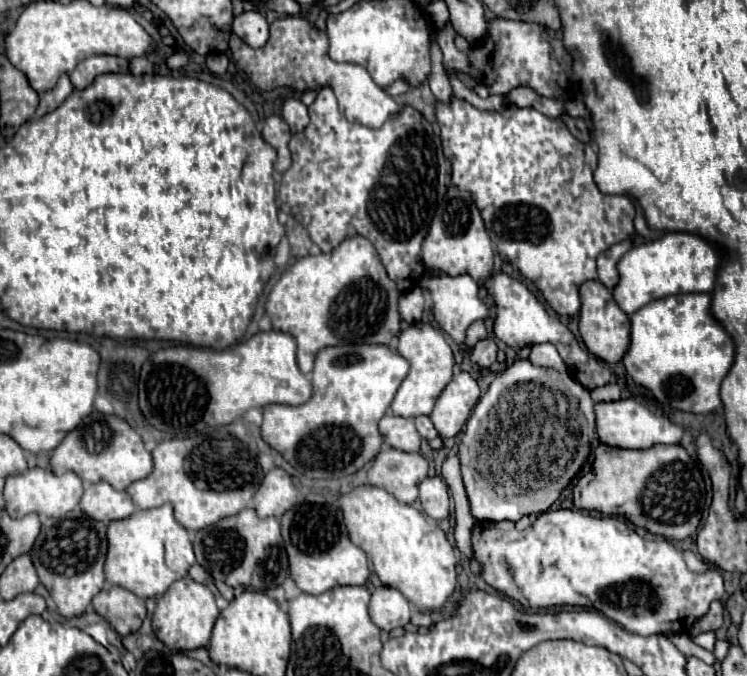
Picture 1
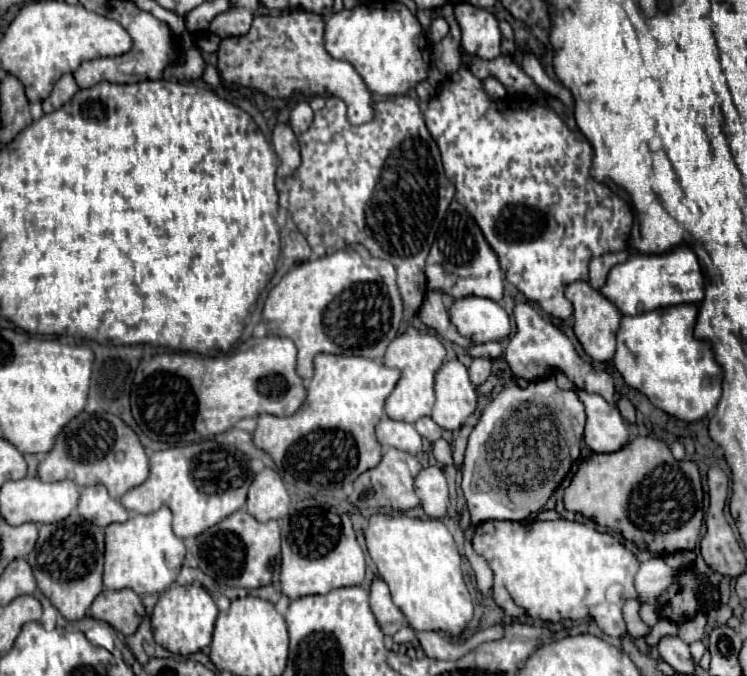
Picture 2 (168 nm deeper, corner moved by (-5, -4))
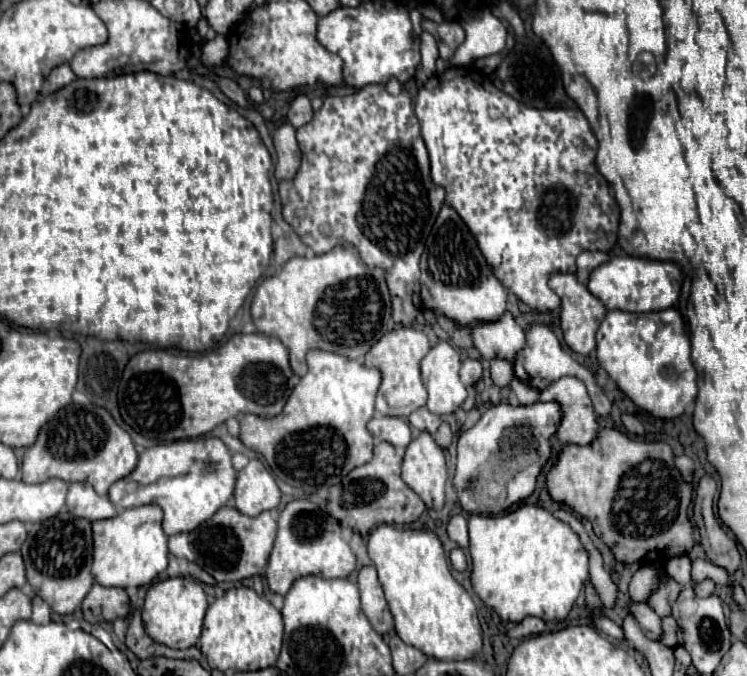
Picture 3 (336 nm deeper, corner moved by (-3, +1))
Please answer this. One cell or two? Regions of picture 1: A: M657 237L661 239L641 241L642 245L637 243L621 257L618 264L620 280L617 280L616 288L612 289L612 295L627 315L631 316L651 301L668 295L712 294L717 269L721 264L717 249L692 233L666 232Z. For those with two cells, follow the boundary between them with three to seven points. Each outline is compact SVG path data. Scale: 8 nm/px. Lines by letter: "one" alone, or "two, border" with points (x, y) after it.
A: one

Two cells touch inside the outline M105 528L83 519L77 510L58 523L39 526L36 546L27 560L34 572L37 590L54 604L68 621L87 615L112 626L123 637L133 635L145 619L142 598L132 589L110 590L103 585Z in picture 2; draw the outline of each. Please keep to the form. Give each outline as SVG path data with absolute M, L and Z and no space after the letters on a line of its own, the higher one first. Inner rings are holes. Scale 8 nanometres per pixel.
M77 510L58 523L39 526L36 546L27 560L34 572L37 590L54 604L68 621L79 621L88 615L94 599L105 589L103 566L105 528L83 519Z
M104 589L94 599L88 615L112 626L123 637L133 635L145 619L142 598L132 589Z

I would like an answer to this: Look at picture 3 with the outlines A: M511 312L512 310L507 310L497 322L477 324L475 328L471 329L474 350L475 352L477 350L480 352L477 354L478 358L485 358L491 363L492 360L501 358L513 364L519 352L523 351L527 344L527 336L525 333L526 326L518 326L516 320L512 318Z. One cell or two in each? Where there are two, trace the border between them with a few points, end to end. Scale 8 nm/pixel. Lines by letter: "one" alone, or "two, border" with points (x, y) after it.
A: one

